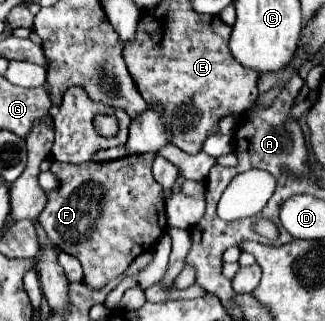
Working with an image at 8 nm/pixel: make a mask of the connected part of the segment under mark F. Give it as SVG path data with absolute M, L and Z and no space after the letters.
M129 155L109 163L93 163L85 161L83 165L71 163L51 163L51 173L59 179L59 189L47 191L47 205L39 215L39 221L49 237L61 251L73 255L83 265L83 283L89 289L103 289L107 281L121 277L131 261L153 247L163 235L163 219L165 219L165 201L163 189L157 185L151 173L155 155Z

